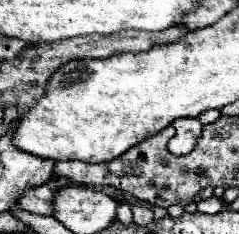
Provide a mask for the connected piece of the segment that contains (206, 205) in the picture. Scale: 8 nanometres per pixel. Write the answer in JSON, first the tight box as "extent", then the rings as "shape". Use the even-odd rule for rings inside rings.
{"extent":[197,196,222,215],"shape":[[[212,196],[208,199],[201,200],[197,204],[197,209],[201,213],[215,215],[222,210],[222,204],[219,198]],[[199,209],[202,211],[200,211]]]}

